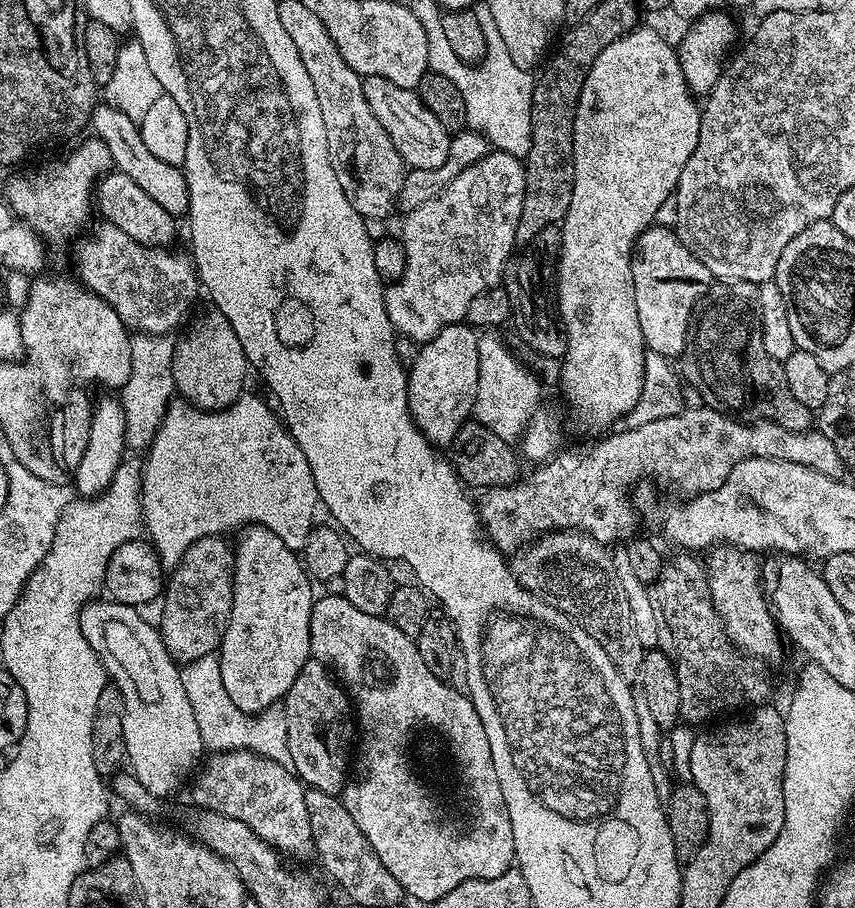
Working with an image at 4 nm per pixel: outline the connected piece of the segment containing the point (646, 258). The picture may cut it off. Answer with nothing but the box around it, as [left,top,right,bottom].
[632,226,714,358]

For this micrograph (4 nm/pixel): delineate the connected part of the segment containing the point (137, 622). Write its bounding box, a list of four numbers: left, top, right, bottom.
[79,598,204,800]

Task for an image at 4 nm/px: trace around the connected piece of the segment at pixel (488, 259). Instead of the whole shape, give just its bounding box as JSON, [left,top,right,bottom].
[384,151,528,346]

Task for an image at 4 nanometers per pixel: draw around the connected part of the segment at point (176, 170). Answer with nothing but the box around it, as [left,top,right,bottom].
[90,102,190,218]

